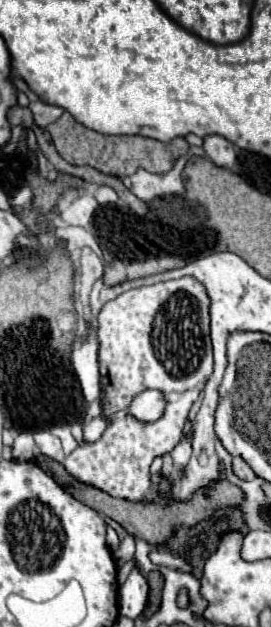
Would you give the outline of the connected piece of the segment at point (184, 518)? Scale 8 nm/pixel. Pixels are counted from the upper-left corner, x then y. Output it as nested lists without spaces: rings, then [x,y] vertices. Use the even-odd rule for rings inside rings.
[[[46,458],[46,472],[50,472],[58,480],[58,484],[62,484],[62,488],[66,488],[66,492],[70,492],[76,500],[80,500],[82,504],[94,508],[96,512],[100,512],[100,514],[116,520],[118,524],[122,524],[122,528],[128,534],[138,536],[142,540],[148,540],[152,544],[166,542],[176,528],[182,528],[182,526],[190,528],[190,526],[194,526],[194,524],[210,518],[214,510],[226,508],[226,506],[232,506],[232,504],[240,504],[240,500],[242,500],[242,490],[238,486],[230,484],[228,480],[216,480],[216,484],[212,484],[210,488],[200,488],[198,492],[194,492],[194,496],[190,500],[180,502],[170,492],[172,490],[170,478],[162,476],[164,482],[168,484],[168,490],[166,492],[158,492],[158,498],[154,502],[146,502],[146,500],[130,502],[130,500],[124,500],[124,498],[112,498],[110,494],[106,494],[106,492],[102,492],[102,490],[98,490],[98,488],[94,488],[90,484],[84,484],[80,480],[74,480],[74,476],[70,476],[66,472],[66,468],[60,462],[52,460],[52,458]]]

